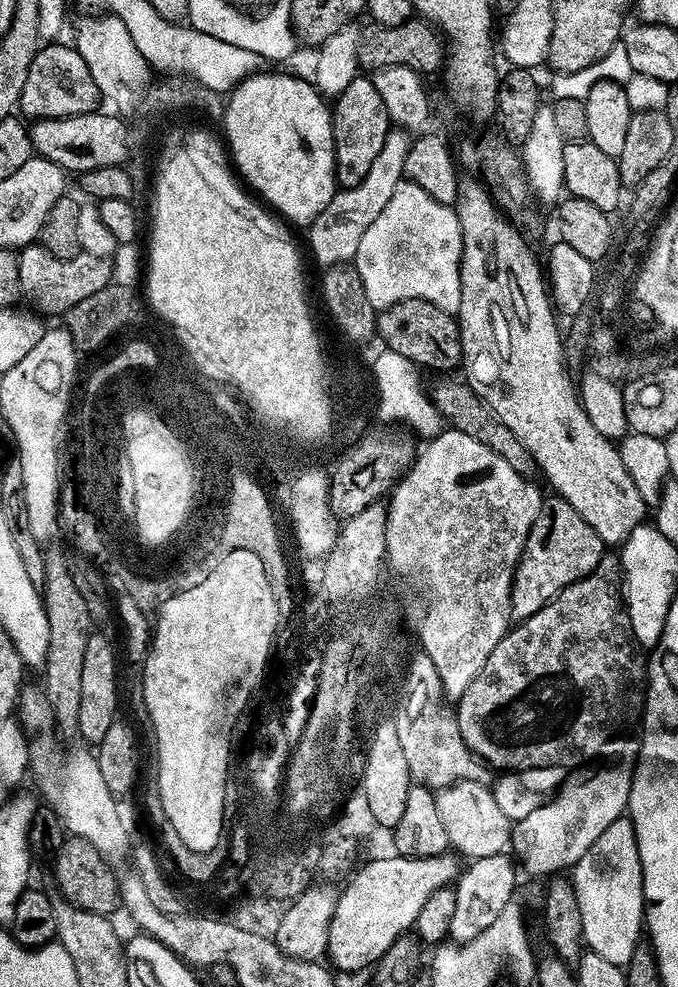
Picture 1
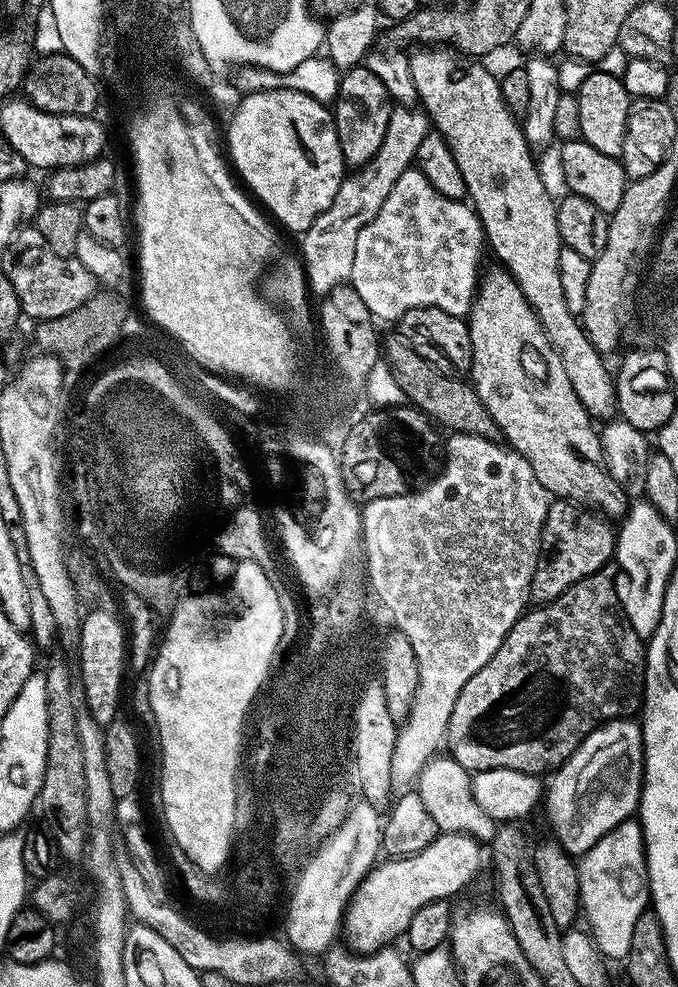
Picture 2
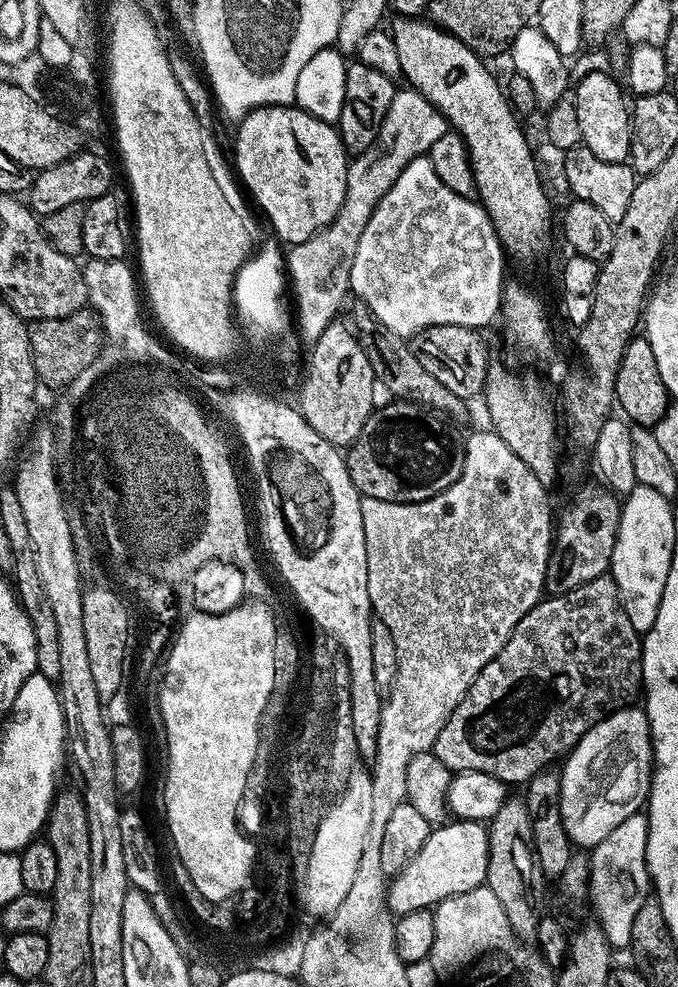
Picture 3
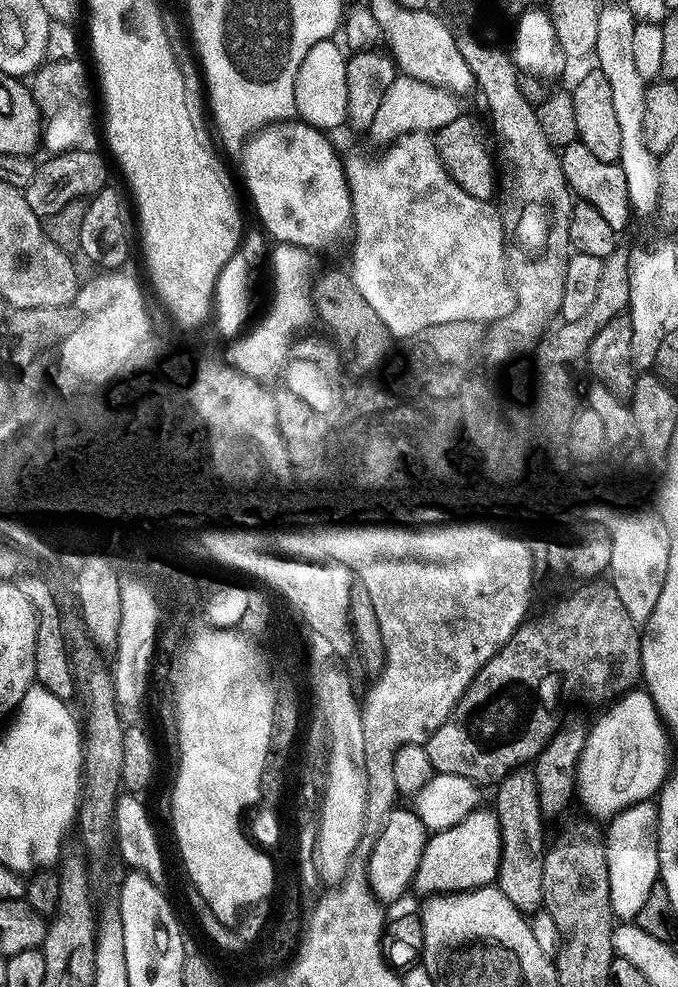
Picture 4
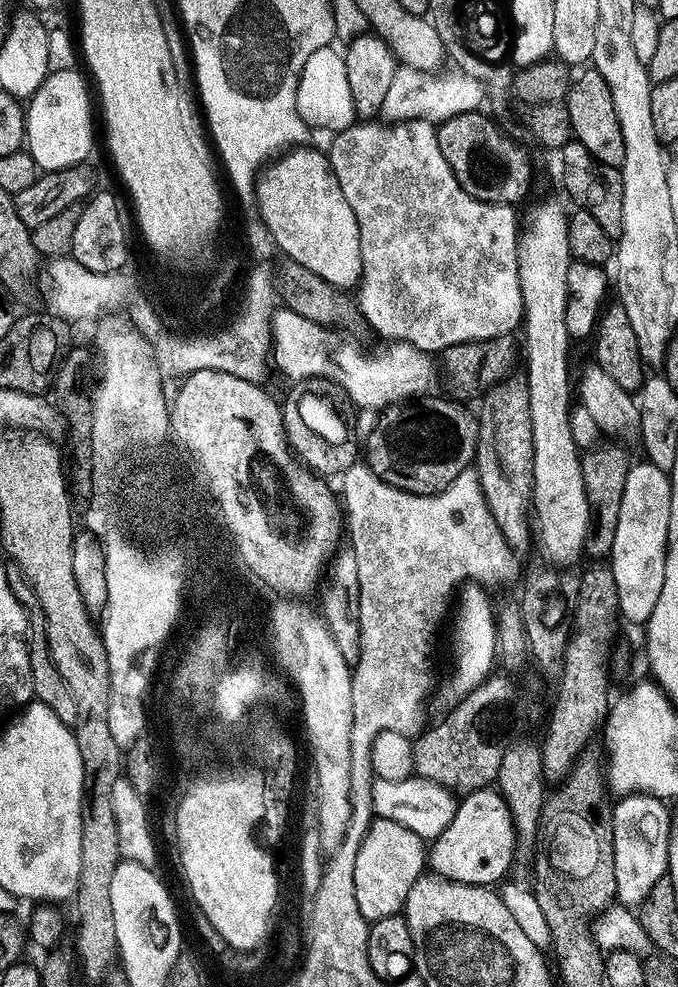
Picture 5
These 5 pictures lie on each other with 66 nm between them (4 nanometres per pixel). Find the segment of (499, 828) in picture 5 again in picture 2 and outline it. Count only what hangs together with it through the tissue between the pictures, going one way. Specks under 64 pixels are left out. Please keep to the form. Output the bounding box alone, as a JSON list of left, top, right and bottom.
[342,832,481,954]

